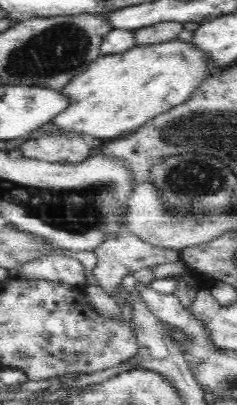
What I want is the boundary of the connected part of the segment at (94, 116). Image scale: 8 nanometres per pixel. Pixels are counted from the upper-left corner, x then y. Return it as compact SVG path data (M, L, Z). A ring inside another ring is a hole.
M179 39L101 55L84 73L73 77L58 90L67 97L68 106L51 119L52 125L68 133L74 131L98 139L116 139L185 102L208 77L212 77L212 73L207 68L207 56L196 51L191 43Z

